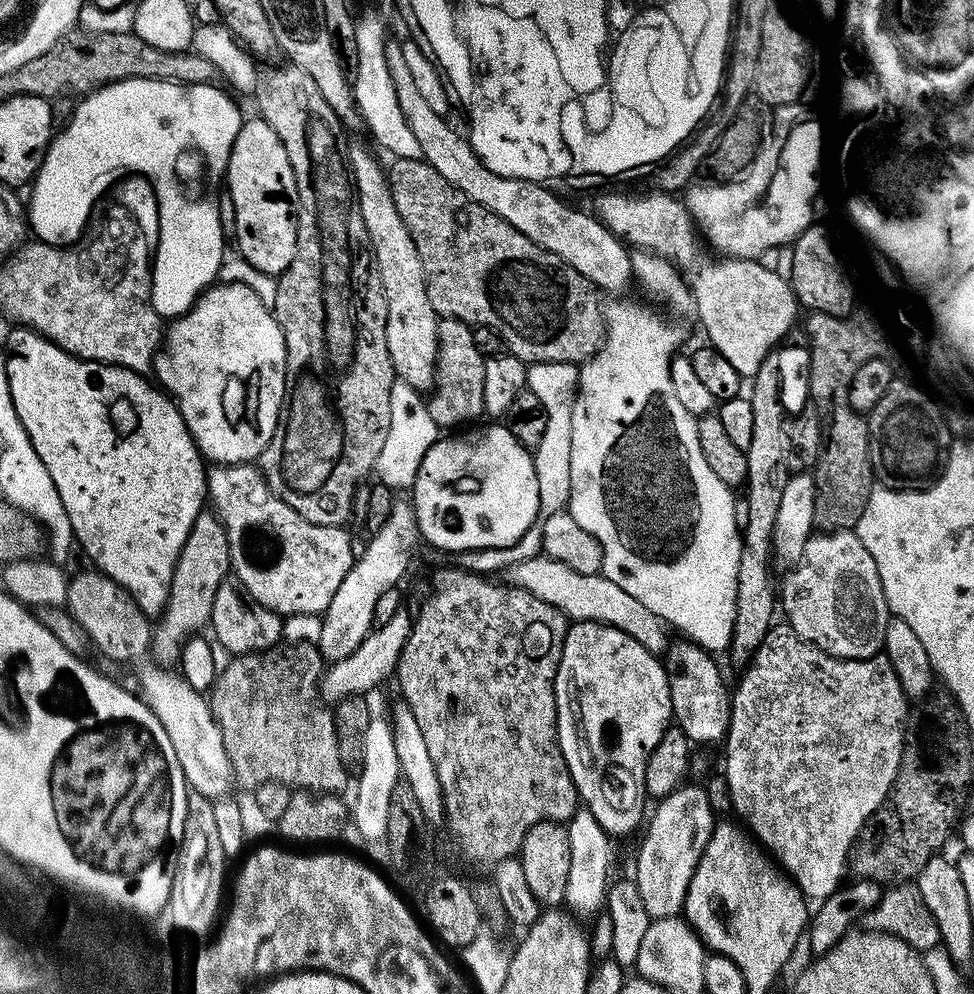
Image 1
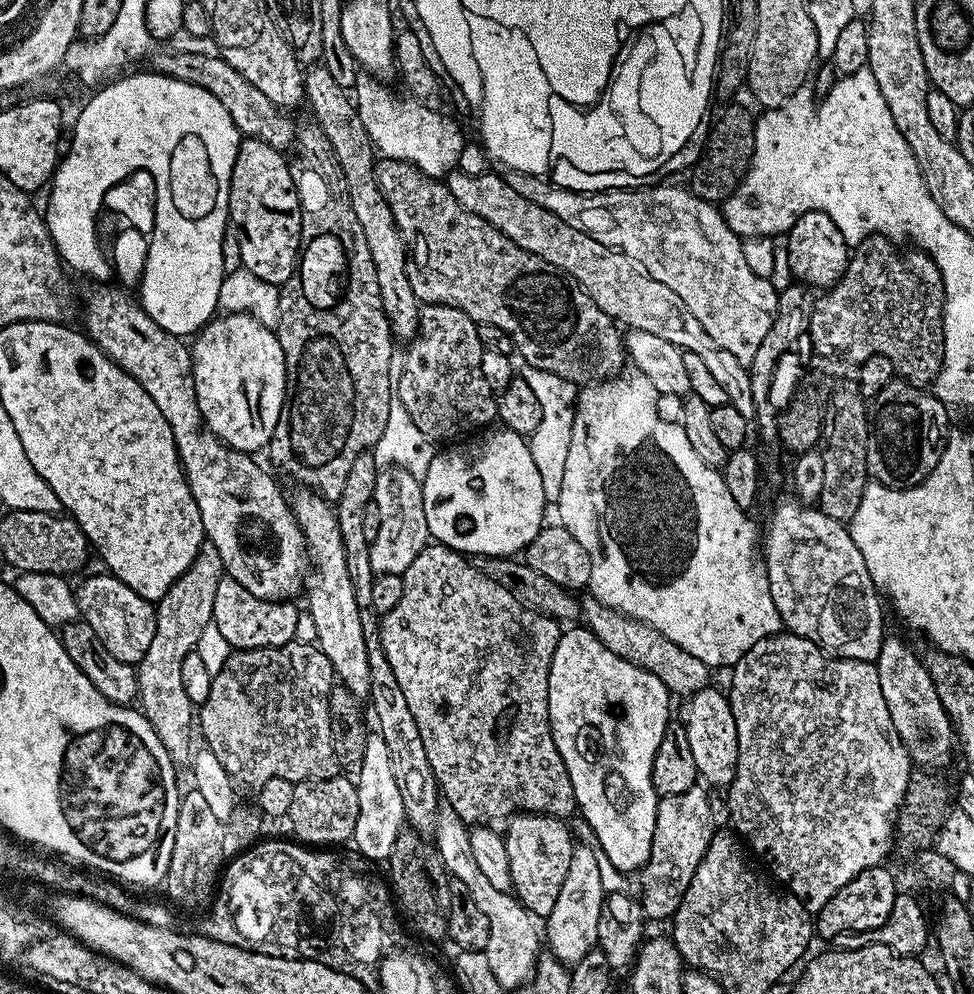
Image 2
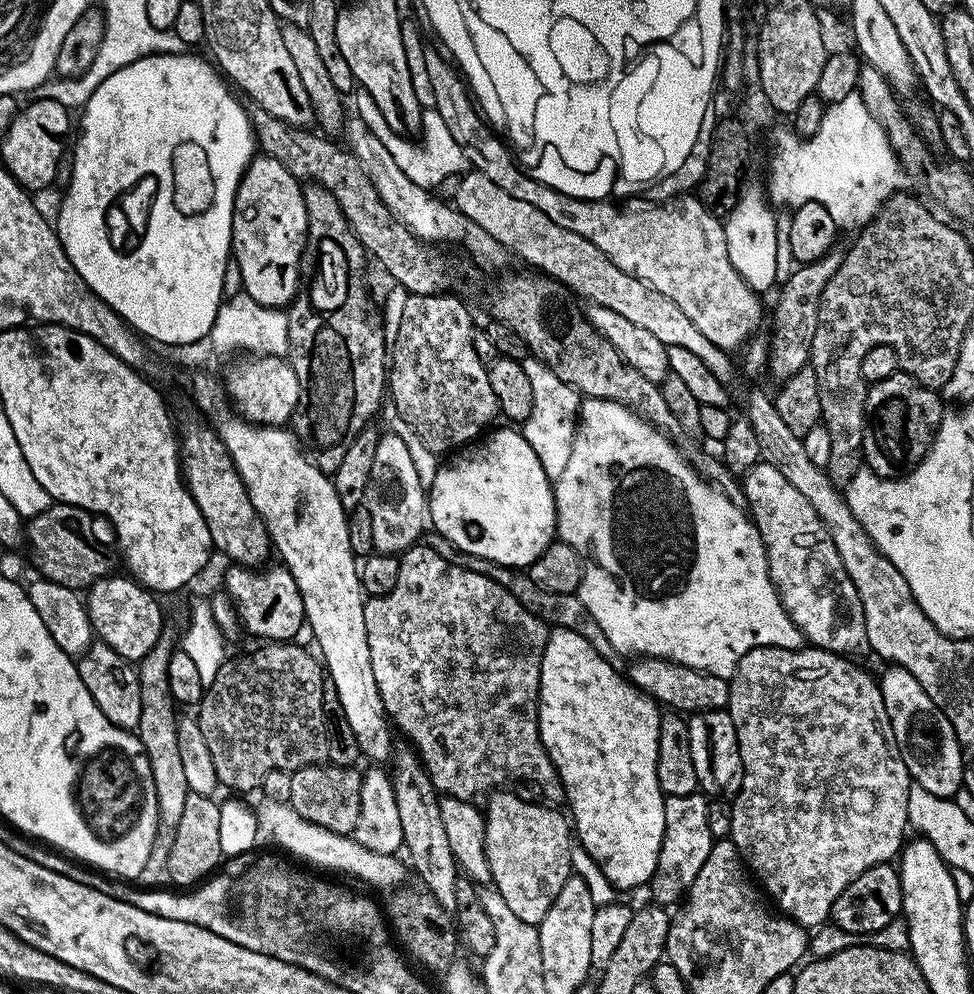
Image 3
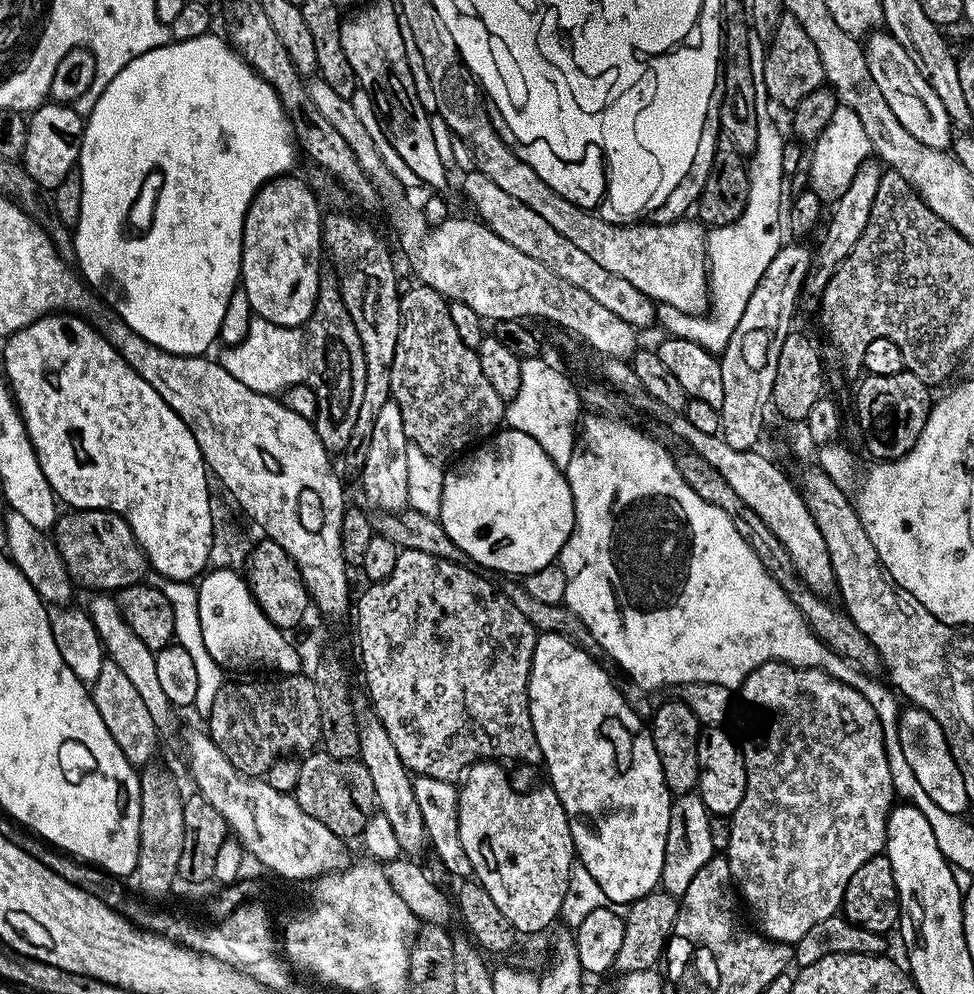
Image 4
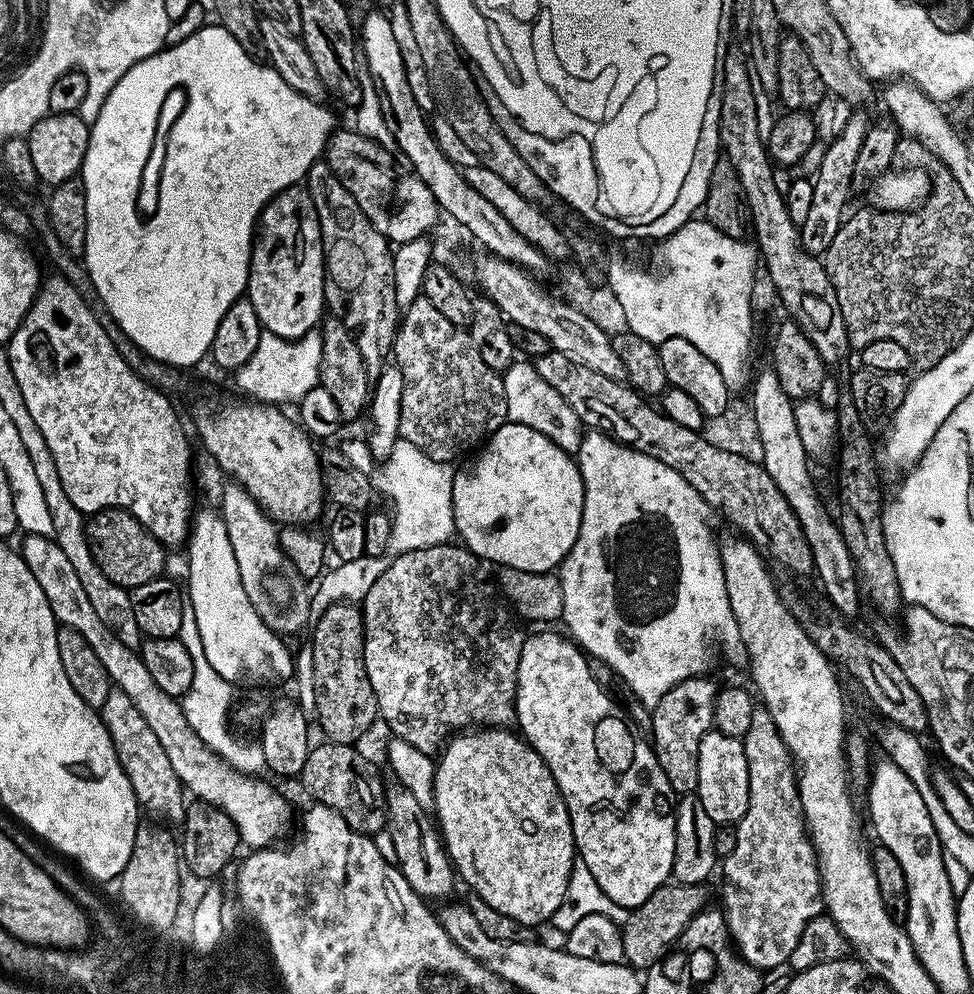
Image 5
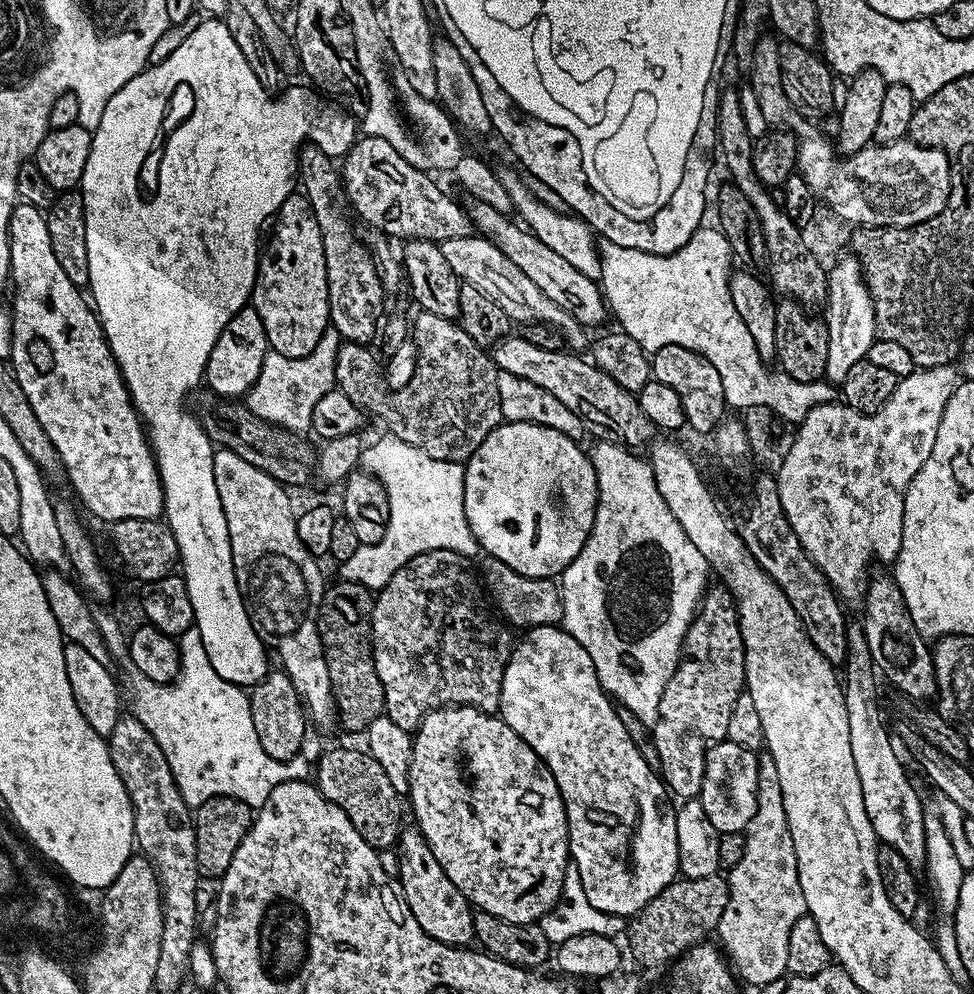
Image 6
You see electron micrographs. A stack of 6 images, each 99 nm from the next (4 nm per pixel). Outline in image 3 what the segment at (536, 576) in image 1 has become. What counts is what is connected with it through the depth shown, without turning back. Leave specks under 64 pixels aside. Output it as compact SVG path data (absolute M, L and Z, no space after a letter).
M653 656L633 659L627 665L626 676L640 691L651 696L657 705L676 714L722 712L728 707L728 699L730 698L728 680L718 678L714 674L706 674L693 668L687 668L681 664L675 664L669 660L659 660Z

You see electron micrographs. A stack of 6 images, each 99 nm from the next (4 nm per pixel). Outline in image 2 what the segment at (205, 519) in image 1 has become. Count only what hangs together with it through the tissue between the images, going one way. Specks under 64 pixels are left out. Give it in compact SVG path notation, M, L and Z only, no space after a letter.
M205 543L194 562L166 590L166 594L155 605L156 629L150 641L150 650L140 659L136 668L136 686L138 689L138 708L154 726L158 738L162 738L162 746L170 754L174 762L187 761L188 734L194 730L194 706L190 698L186 698L186 690L182 686L182 662L186 654L197 651L204 631L209 631L214 614L214 598L218 591L218 582L225 575L222 554L212 544Z

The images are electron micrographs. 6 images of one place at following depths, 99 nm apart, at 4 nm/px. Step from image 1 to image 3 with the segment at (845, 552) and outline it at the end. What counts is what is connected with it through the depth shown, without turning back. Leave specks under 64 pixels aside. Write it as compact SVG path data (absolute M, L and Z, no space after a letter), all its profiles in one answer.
M763 463L743 473L742 487L750 519L760 531L768 555L772 585L805 641L828 652L865 651L866 618L858 590L854 590L854 582L850 582L850 574L846 574L846 566L842 566L842 558L838 558L838 550L814 506L786 482L785 476Z

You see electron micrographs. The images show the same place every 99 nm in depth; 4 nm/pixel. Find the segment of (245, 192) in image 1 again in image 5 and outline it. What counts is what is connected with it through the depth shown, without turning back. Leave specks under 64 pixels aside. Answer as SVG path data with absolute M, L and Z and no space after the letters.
M293 186L285 192L279 192L260 212L256 234L252 237L246 298L254 306L254 314L258 314L261 329L287 340L297 340L299 336L305 336L321 323L326 312L323 240L319 232L318 213L308 189L304 186Z

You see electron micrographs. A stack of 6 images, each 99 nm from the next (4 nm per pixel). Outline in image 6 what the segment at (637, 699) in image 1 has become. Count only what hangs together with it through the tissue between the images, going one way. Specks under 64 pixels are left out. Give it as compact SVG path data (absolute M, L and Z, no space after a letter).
M560 626L530 628L521 636L524 637L521 640L519 637L515 641L512 657L508 659L508 665L504 671L502 698L500 699L498 715L501 720L508 723L510 730L514 730L514 734L521 736L530 745L534 750L534 754L538 754L538 758L542 758L542 762L550 770L550 774L554 774L554 782L562 794L562 802L568 819L568 850L576 854L588 895L592 896L598 910L604 911L607 915L617 918L624 918L624 916L625 918L631 918L637 912L641 912L665 886L677 879L678 830L676 829L676 808L674 804L671 804L673 801L670 799L670 793L663 779L646 764L645 759L638 752L637 746L634 746L634 742L630 740L630 736L625 727L622 726L622 722L619 721L617 705L613 703L604 687L600 685L594 662L590 658L590 654L586 654L584 647Z

